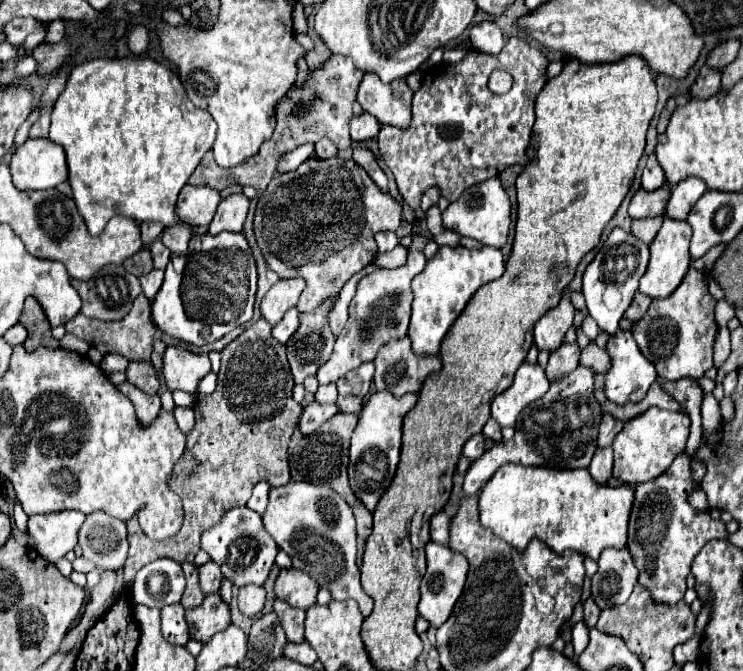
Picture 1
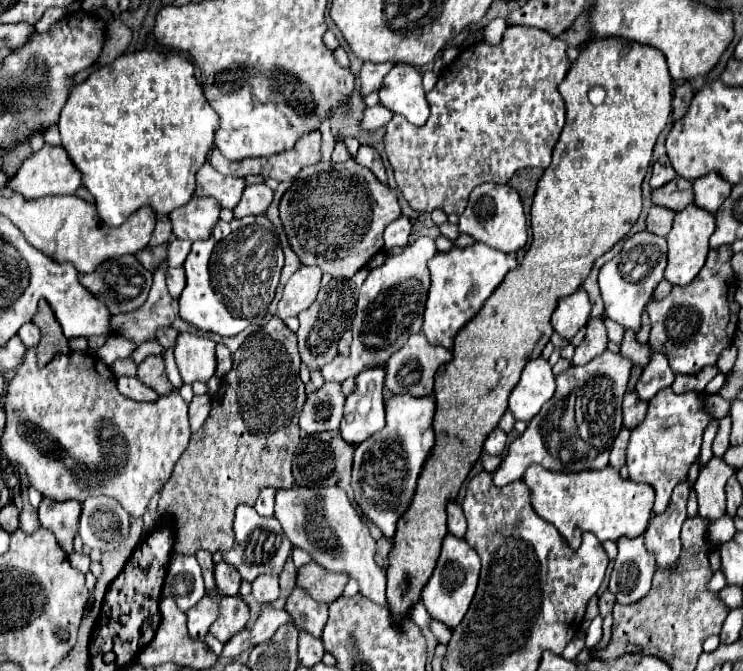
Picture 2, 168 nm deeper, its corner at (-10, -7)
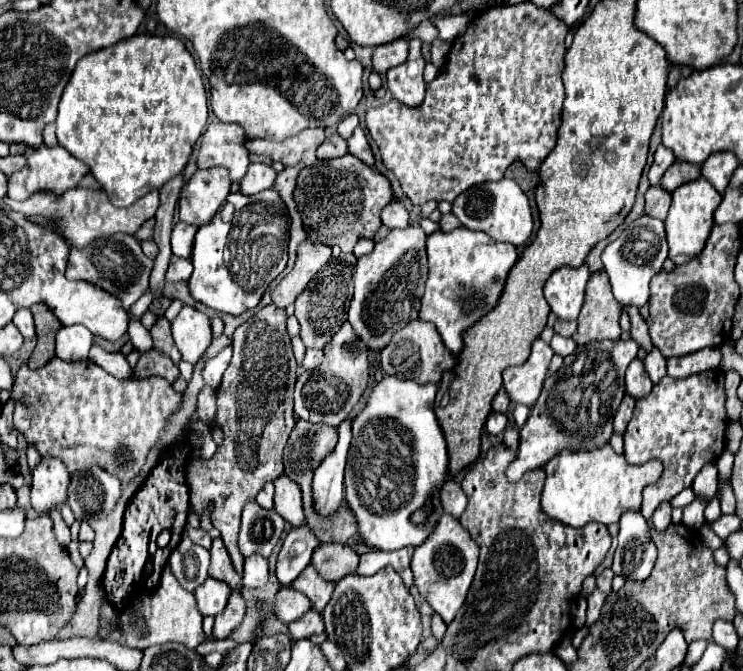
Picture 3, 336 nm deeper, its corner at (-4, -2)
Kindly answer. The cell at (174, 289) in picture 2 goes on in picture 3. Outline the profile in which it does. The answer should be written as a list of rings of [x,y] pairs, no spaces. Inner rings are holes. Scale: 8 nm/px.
[[[172,256],[170,258],[170,266],[168,266],[168,272],[166,272],[166,280],[168,282],[178,282],[178,280],[188,280],[190,274],[192,274],[192,262],[190,260],[184,260],[184,258],[178,258],[178,256]]]

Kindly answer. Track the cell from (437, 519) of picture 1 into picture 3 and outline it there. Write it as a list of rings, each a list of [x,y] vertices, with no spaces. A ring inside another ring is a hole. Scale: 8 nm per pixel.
[[[448,478],[448,480],[446,480],[440,496],[442,496],[444,512],[460,518],[460,514],[466,510],[468,498],[466,498],[466,494],[462,492],[462,488],[460,488],[460,484],[458,484],[456,478]]]

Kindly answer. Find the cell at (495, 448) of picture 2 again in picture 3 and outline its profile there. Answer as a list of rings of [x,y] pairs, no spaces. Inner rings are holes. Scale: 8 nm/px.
[[[490,412],[488,420],[486,420],[486,432],[490,436],[500,436],[502,430],[504,430],[504,426],[506,426],[506,414],[502,414],[502,412]]]

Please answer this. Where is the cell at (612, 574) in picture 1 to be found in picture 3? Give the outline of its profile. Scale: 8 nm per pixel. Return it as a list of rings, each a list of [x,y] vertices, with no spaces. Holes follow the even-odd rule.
[[[626,510],[620,518],[620,534],[618,534],[618,548],[614,552],[614,574],[622,574],[628,580],[646,580],[656,562],[656,546],[650,538],[650,528],[646,518],[642,518],[640,510]]]

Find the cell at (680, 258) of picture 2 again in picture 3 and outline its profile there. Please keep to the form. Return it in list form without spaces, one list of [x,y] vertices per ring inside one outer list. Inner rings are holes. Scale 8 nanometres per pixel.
[[[696,178],[694,182],[678,186],[678,190],[672,192],[672,206],[664,220],[666,234],[668,234],[668,246],[670,246],[670,258],[676,266],[682,266],[690,262],[694,256],[698,256],[710,236],[710,230],[714,226],[714,210],[718,208],[722,196],[706,182],[706,178]]]

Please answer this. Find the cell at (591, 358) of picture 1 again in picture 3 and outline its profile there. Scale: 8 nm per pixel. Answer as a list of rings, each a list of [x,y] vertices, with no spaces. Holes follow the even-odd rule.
[[[628,306],[626,310],[628,310],[630,320],[632,320],[632,328],[630,328],[632,338],[634,338],[646,352],[650,352],[654,346],[650,346],[650,332],[648,332],[648,326],[646,326],[644,318],[640,316],[640,310],[638,310],[636,306]]]

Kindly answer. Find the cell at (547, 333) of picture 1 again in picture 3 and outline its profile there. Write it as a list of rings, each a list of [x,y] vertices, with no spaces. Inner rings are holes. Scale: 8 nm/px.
[[[586,264],[572,268],[560,268],[546,280],[544,296],[552,312],[562,320],[576,320],[584,302],[586,284],[590,280],[590,270]]]

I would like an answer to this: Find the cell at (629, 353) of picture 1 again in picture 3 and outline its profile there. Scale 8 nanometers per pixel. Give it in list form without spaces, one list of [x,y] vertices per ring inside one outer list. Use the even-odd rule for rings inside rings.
[[[654,348],[648,356],[646,356],[646,372],[650,374],[652,382],[660,382],[666,376],[666,358],[658,352],[658,348]]]

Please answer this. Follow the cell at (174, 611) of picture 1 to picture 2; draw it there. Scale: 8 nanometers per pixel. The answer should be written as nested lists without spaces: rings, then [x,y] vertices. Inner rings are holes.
[[[218,591],[214,595],[206,595],[192,609],[186,611],[188,633],[192,635],[192,639],[204,639],[204,635],[208,633],[208,627],[218,617],[218,601],[220,601],[220,597],[222,595]]]

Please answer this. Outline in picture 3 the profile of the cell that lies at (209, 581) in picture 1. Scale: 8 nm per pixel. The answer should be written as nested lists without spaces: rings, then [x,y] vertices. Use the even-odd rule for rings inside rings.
[[[216,538],[212,542],[210,554],[212,554],[212,562],[210,562],[208,574],[212,578],[220,578],[220,580],[228,582],[232,588],[238,588],[240,586],[240,576],[236,574],[232,562],[230,562],[230,554],[228,554],[228,550],[226,550],[226,546],[220,538]]]

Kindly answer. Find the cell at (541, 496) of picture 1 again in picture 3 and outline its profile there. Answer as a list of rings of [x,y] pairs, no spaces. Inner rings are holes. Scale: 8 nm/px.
[[[610,444],[606,446],[600,446],[598,450],[564,450],[562,454],[556,454],[546,466],[546,484],[544,484],[544,492],[542,492],[542,510],[568,524],[568,526],[574,526],[574,528],[580,528],[588,522],[602,522],[602,524],[614,524],[620,520],[622,512],[626,512],[628,508],[632,510],[638,510],[640,504],[642,504],[642,490],[648,486],[648,484],[654,484],[658,482],[658,478],[662,476],[662,462],[658,460],[650,460],[650,462],[644,462],[642,466],[634,466],[634,464],[628,464],[624,454],[616,454],[612,450]]]

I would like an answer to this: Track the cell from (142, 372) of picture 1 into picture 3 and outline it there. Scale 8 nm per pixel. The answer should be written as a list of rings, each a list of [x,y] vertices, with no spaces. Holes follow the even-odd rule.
[[[148,350],[140,356],[136,368],[134,368],[134,376],[138,378],[150,378],[150,376],[162,376],[168,382],[174,382],[180,376],[178,366],[164,354],[156,352],[156,350]]]

